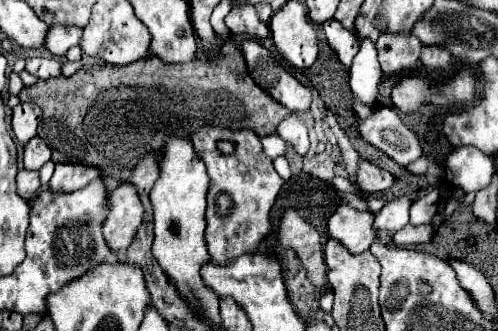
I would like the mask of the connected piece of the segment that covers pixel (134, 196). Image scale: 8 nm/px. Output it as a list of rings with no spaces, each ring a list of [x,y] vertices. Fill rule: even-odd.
[[[122,182],[108,196],[108,214],[102,224],[106,244],[116,252],[128,248],[140,222],[144,208],[138,200],[138,192],[130,182]]]

